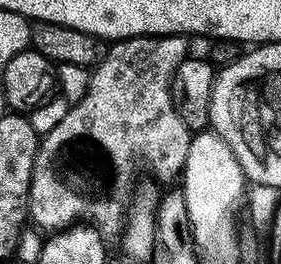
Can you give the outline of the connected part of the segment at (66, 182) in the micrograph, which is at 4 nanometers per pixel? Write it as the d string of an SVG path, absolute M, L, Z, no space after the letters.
M133 36L111 43L106 58L90 72L90 87L80 102L70 105L64 122L41 137L32 170L28 220L32 225L53 234L69 228L71 224L93 224L103 237L121 237L126 227L126 214L136 196L134 175L138 163L147 164L158 180L177 181L188 157L192 129L176 114L172 102L170 83L176 66L187 59L187 37L184 36Z

